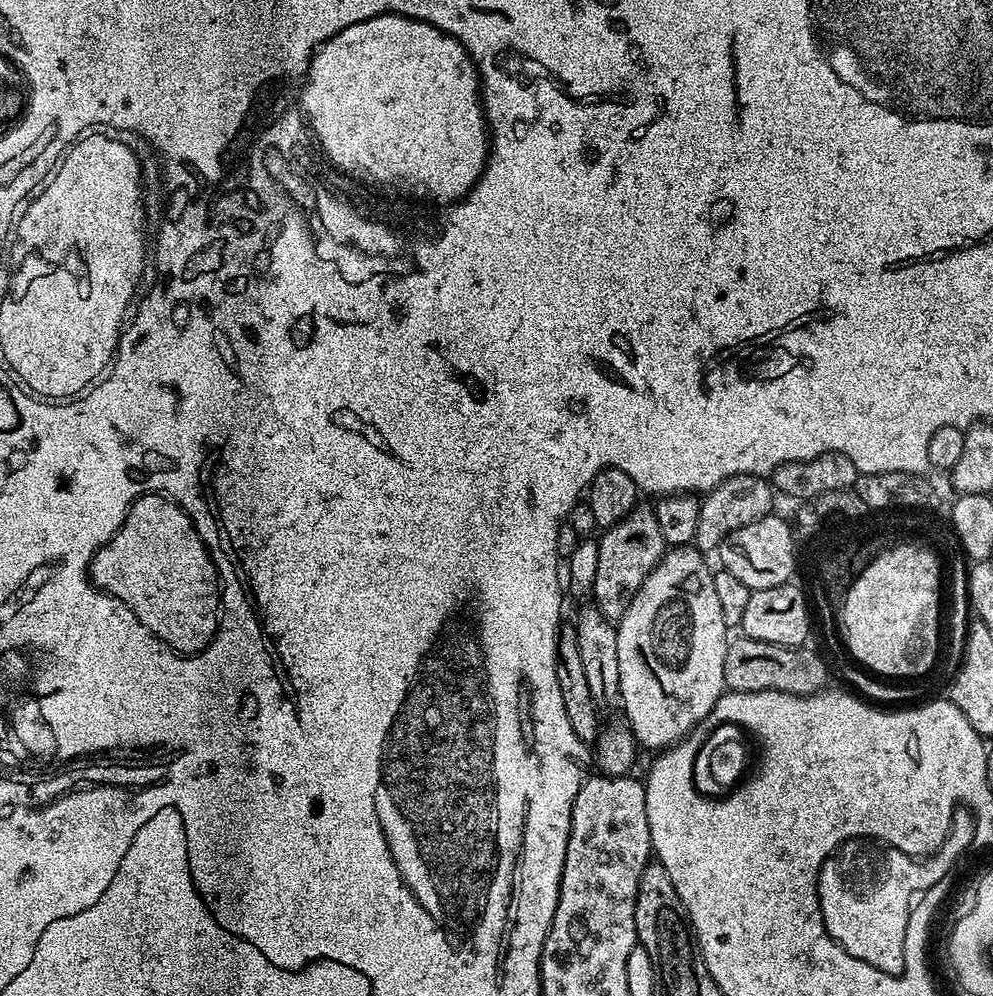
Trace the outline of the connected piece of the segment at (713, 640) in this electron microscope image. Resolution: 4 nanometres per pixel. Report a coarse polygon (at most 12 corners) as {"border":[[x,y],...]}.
{"border":[[695,546],[669,547],[616,624],[641,749],[726,691],[730,630]]}

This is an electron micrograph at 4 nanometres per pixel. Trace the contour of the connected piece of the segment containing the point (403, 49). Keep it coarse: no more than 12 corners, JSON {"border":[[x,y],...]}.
{"border":[[448,36],[328,44],[308,116],[340,168],[460,196],[490,124]]}

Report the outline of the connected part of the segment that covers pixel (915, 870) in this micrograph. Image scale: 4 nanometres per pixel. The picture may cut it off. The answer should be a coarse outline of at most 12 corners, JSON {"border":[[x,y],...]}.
{"border":[[960,806],[919,860],[868,838],[824,860],[826,930],[854,958],[904,972],[917,897],[973,847]]}

